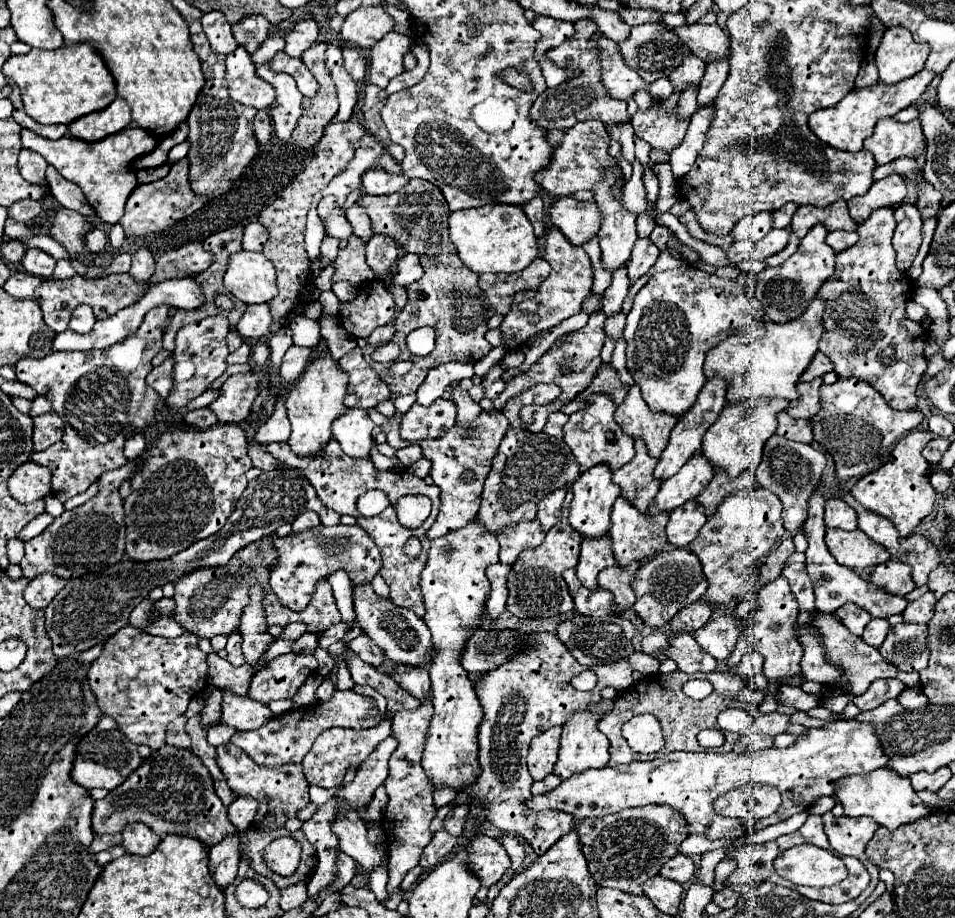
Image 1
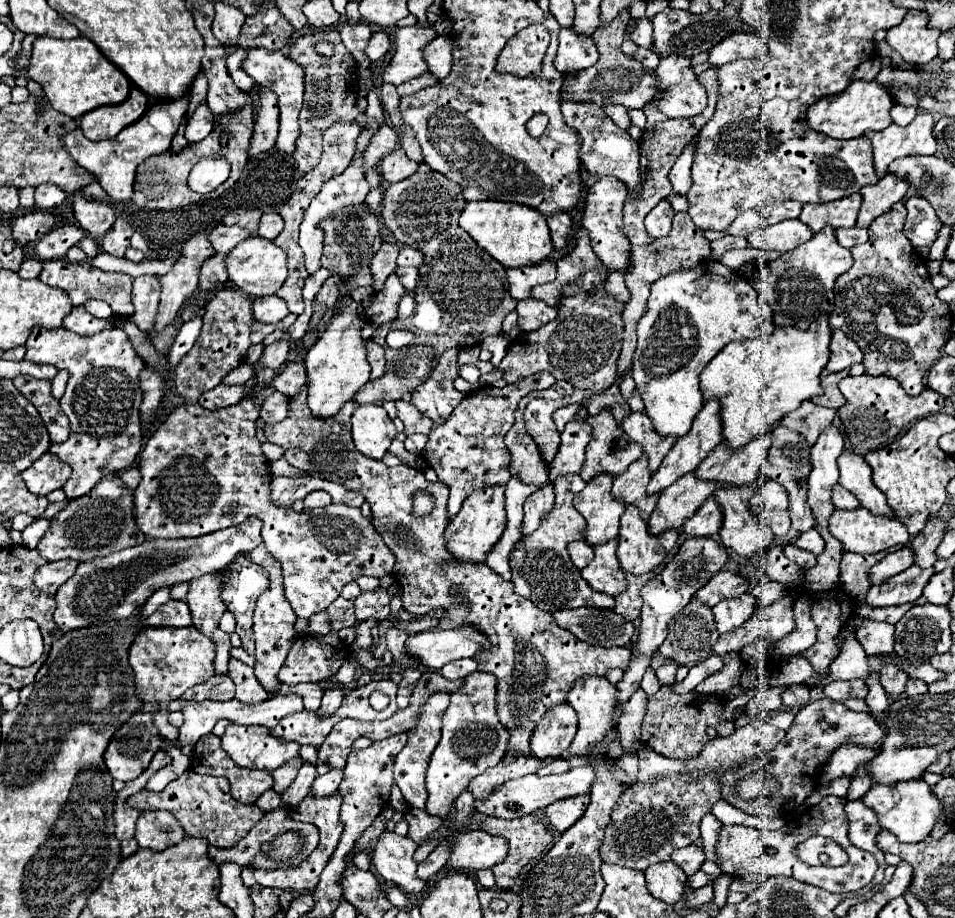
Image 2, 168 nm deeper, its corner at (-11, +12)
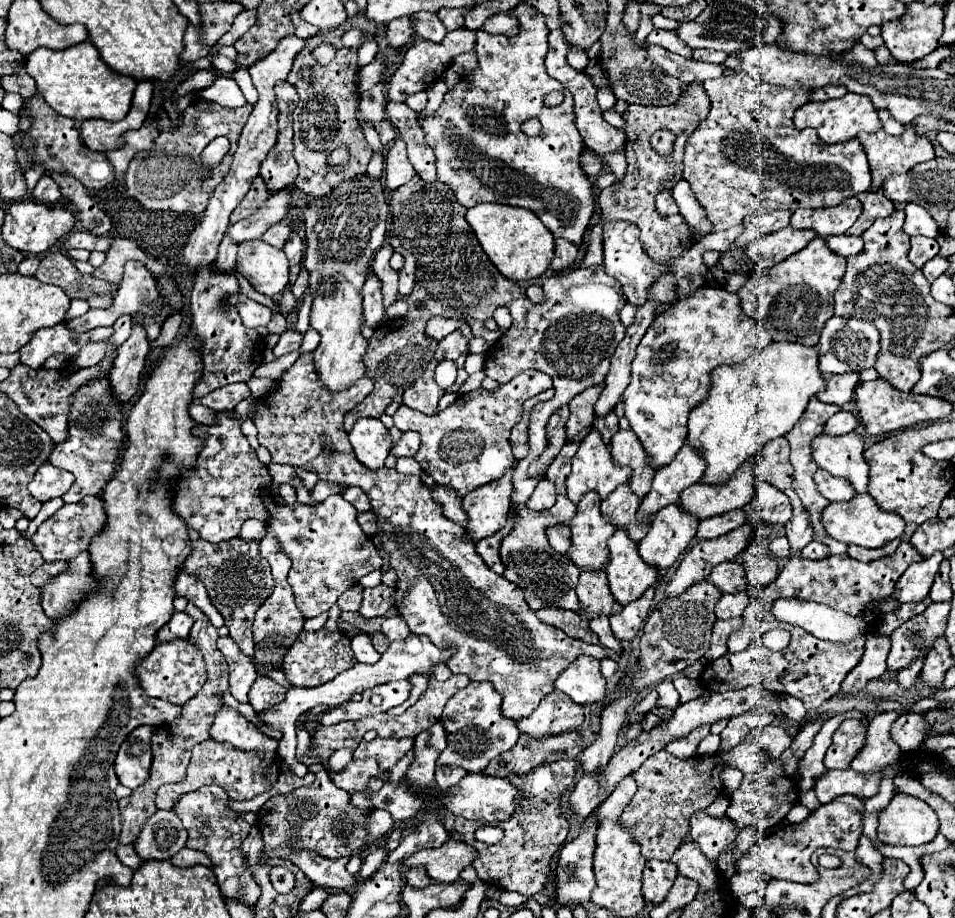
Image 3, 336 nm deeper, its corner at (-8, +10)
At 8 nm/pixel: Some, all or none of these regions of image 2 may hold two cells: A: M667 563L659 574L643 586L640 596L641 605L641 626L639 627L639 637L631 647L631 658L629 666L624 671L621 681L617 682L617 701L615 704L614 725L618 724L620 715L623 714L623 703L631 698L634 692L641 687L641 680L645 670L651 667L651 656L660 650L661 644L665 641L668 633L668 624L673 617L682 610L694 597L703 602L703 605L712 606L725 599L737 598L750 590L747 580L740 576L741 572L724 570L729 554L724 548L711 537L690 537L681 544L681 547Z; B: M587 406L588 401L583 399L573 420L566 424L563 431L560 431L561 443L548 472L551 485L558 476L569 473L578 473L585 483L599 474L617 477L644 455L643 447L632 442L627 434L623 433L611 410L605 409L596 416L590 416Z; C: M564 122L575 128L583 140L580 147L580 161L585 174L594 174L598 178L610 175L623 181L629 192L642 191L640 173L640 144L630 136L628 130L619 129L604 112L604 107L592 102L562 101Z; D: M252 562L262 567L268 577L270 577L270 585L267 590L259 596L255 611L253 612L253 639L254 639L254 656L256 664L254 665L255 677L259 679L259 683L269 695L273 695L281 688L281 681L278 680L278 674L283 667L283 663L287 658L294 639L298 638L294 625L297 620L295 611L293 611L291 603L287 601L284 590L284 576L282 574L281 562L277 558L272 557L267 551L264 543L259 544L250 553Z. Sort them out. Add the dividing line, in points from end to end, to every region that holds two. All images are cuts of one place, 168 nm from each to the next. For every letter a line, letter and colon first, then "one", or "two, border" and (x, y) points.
A: two, border (723, 569), (715, 573), (694, 596)
B: two, border (590, 416), (586, 422), (591, 427), (591, 437), (585, 446), (584, 459), (578, 473)
C: one
D: one

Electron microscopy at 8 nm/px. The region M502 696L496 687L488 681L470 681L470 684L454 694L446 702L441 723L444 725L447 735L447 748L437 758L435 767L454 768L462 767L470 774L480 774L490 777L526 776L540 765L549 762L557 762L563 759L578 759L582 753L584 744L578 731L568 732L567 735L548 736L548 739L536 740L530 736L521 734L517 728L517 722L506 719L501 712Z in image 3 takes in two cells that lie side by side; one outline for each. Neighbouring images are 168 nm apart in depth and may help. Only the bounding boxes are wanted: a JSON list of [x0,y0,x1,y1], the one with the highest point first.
[[435,681,520,774],[483,731,584,777]]

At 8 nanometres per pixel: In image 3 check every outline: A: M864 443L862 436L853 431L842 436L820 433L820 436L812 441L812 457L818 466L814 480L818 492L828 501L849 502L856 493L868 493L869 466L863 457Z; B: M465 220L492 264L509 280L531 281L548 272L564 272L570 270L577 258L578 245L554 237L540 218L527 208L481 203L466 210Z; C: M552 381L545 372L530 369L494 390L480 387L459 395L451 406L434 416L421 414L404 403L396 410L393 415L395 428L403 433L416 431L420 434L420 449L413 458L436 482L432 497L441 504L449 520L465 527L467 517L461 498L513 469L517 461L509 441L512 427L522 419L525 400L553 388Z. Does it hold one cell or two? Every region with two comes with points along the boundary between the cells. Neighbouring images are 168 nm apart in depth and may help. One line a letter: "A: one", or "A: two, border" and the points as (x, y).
A: two, border (818, 467), (837, 478), (845, 479), (856, 492)
B: two, border (555, 237), (554, 252), (549, 267), (550, 271)
C: two, border (436, 485), (443, 485), (451, 489), (460, 499)

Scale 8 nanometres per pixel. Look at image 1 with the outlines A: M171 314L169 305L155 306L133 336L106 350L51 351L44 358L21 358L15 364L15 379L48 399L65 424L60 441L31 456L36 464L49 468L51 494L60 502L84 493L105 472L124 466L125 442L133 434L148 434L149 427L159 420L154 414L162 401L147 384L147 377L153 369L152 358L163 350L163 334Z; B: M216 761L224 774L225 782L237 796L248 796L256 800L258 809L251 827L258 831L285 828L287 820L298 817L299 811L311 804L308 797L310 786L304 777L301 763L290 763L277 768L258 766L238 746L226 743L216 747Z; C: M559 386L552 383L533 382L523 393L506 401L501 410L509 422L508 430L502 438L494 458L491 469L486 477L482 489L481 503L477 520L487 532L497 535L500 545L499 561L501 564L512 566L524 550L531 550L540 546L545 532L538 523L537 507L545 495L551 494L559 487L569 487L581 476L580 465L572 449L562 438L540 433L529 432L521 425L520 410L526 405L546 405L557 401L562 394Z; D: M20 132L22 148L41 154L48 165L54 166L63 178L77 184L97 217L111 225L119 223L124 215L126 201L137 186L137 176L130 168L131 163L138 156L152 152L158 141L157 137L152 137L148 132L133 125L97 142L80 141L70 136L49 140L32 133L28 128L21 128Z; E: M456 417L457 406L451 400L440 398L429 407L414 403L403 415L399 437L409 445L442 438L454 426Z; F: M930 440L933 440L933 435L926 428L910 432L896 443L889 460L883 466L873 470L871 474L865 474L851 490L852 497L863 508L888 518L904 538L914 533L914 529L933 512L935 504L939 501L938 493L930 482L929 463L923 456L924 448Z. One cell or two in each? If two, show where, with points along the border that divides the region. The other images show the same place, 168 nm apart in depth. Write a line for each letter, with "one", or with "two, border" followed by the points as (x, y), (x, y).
A: one
B: one
C: two, border (536, 519), (532, 518), (527, 521), (514, 522), (506, 526), (497, 535)
D: one
E: one
F: one

